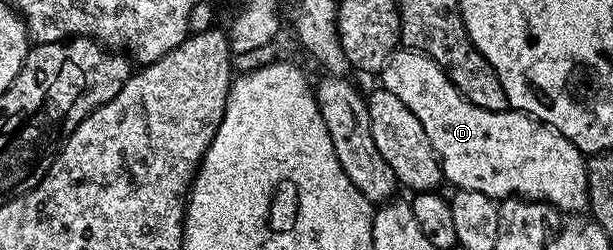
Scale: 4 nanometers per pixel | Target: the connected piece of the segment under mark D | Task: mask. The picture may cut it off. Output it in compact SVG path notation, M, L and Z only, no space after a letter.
M408 48L398 49L385 63L379 75L380 85L384 89L395 92L415 116L419 116L419 124L423 124L423 132L427 132L427 140L431 140L433 149L441 159L441 173L449 178L458 190L483 192L483 196L494 200L506 198L530 198L533 202L543 202L552 206L554 211L569 216L577 216L589 204L587 196L587 172L585 171L586 155L582 154L571 140L563 137L559 131L536 118L520 113L512 108L503 112L491 112L478 106L472 106L451 84L448 76L432 62L426 54L418 54Z

